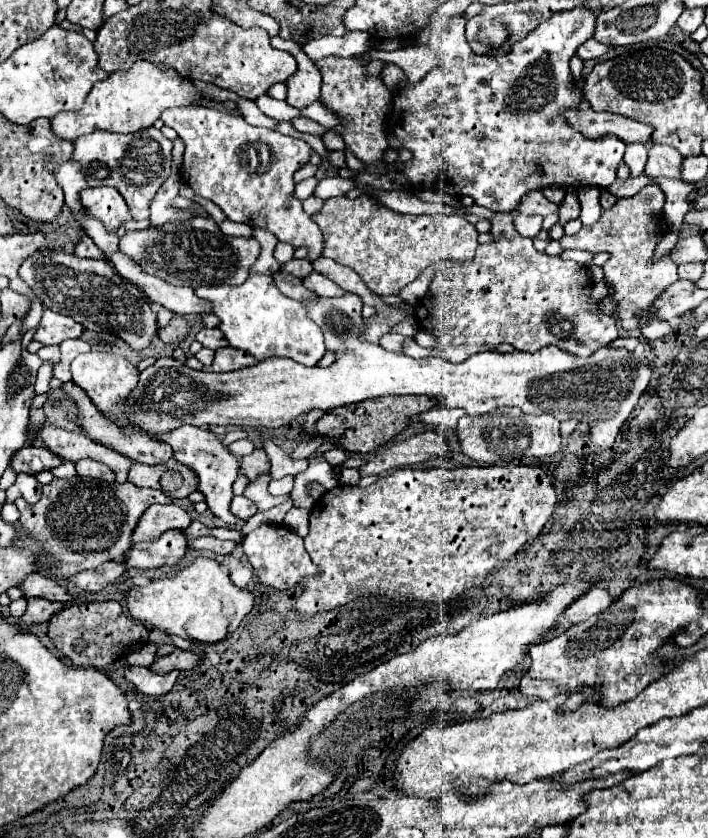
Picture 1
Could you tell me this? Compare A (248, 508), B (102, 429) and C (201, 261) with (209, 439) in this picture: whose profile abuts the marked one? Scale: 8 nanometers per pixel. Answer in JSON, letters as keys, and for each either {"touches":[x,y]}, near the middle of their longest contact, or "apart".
{"A":{"touches":[233,512]},"B":{"touches":[168,444]},"C":"apart"}

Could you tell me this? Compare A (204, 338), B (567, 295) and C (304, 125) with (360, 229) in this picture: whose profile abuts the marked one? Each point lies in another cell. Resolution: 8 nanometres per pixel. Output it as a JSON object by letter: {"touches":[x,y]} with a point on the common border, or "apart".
{"A":"apart","B":{"touches":[470,261]},"C":"apart"}

